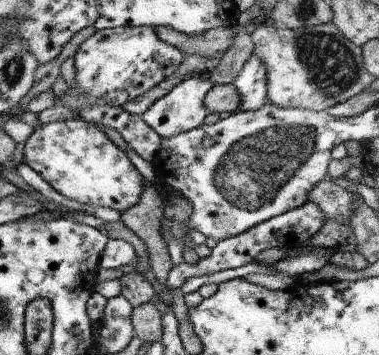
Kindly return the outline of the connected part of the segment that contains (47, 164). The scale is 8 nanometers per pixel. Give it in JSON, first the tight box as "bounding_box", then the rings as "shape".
{"bounding_box":[21,116,143,211],"shape":[[[79,116],[35,127],[25,140],[21,162],[61,196],[79,204],[127,211],[139,201],[143,191],[143,178],[125,153],[109,141],[106,133]]]}

